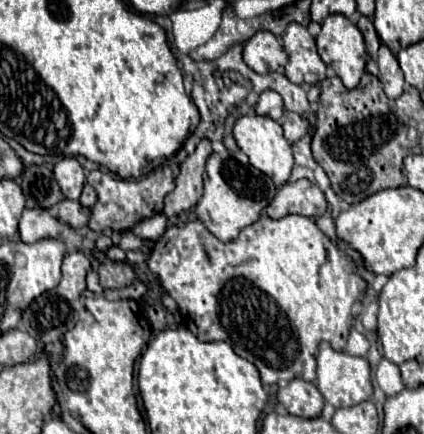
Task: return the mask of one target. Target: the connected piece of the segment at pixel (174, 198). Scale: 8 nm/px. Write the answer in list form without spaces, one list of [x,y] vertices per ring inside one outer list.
[[[203,139],[195,153],[191,153],[183,163],[181,163],[181,173],[175,179],[175,189],[165,195],[165,209],[163,213],[167,217],[175,217],[199,201],[203,193],[203,171],[205,171],[205,161],[211,155],[211,141]]]

